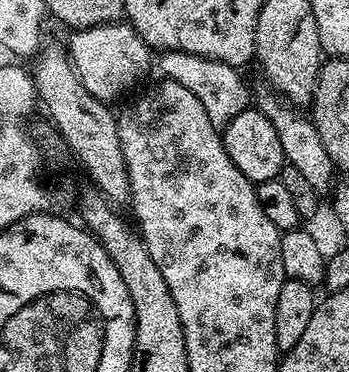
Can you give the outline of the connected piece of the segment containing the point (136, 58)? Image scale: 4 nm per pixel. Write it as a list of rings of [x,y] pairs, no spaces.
[[[128,21],[105,22],[102,26],[73,30],[70,35],[69,46],[67,45],[69,61],[76,66],[83,88],[87,88],[91,96],[103,103],[112,103],[112,98],[131,89],[149,70],[151,47],[141,39],[137,29],[129,25]]]

